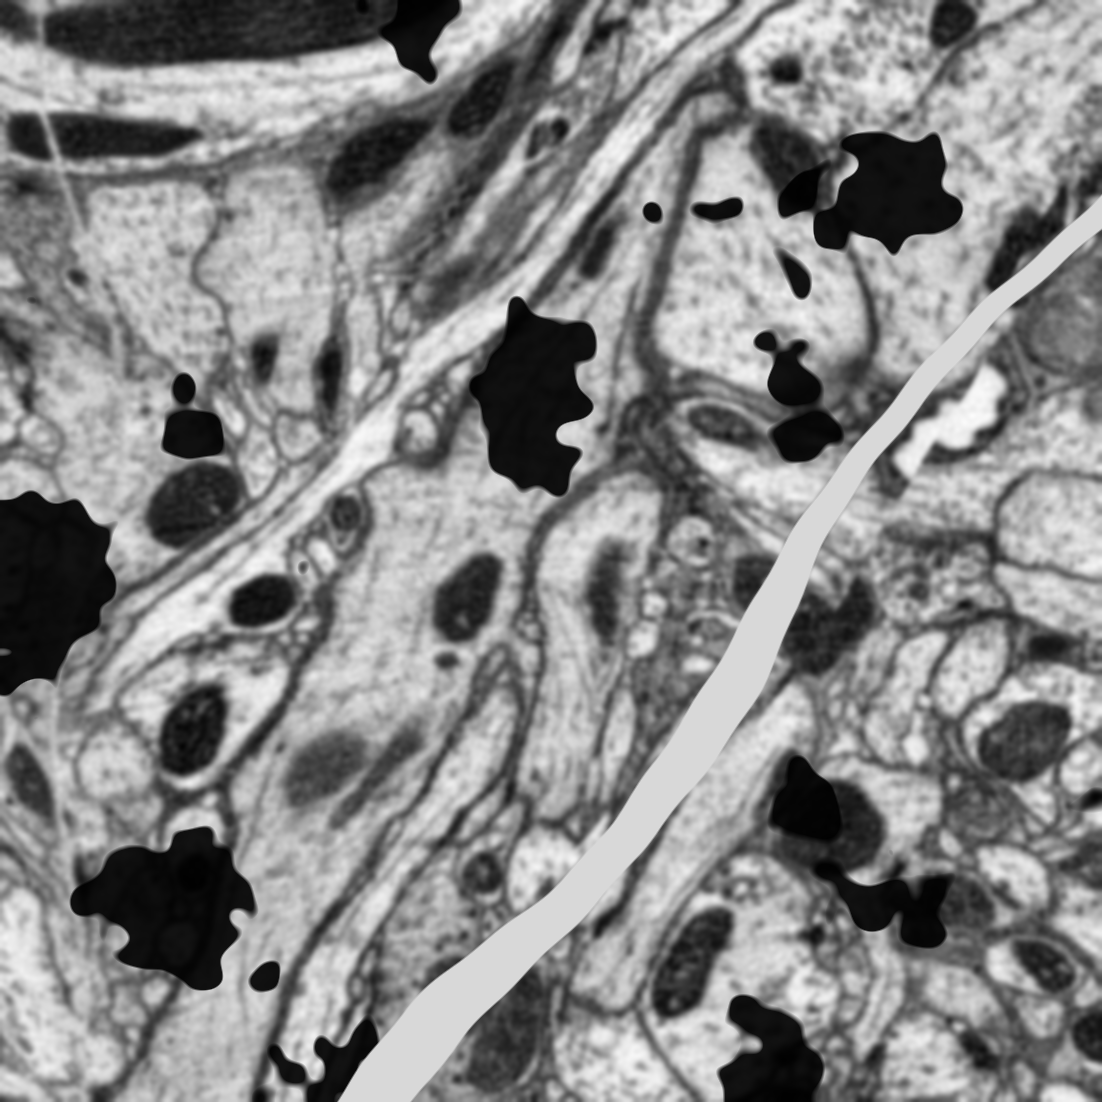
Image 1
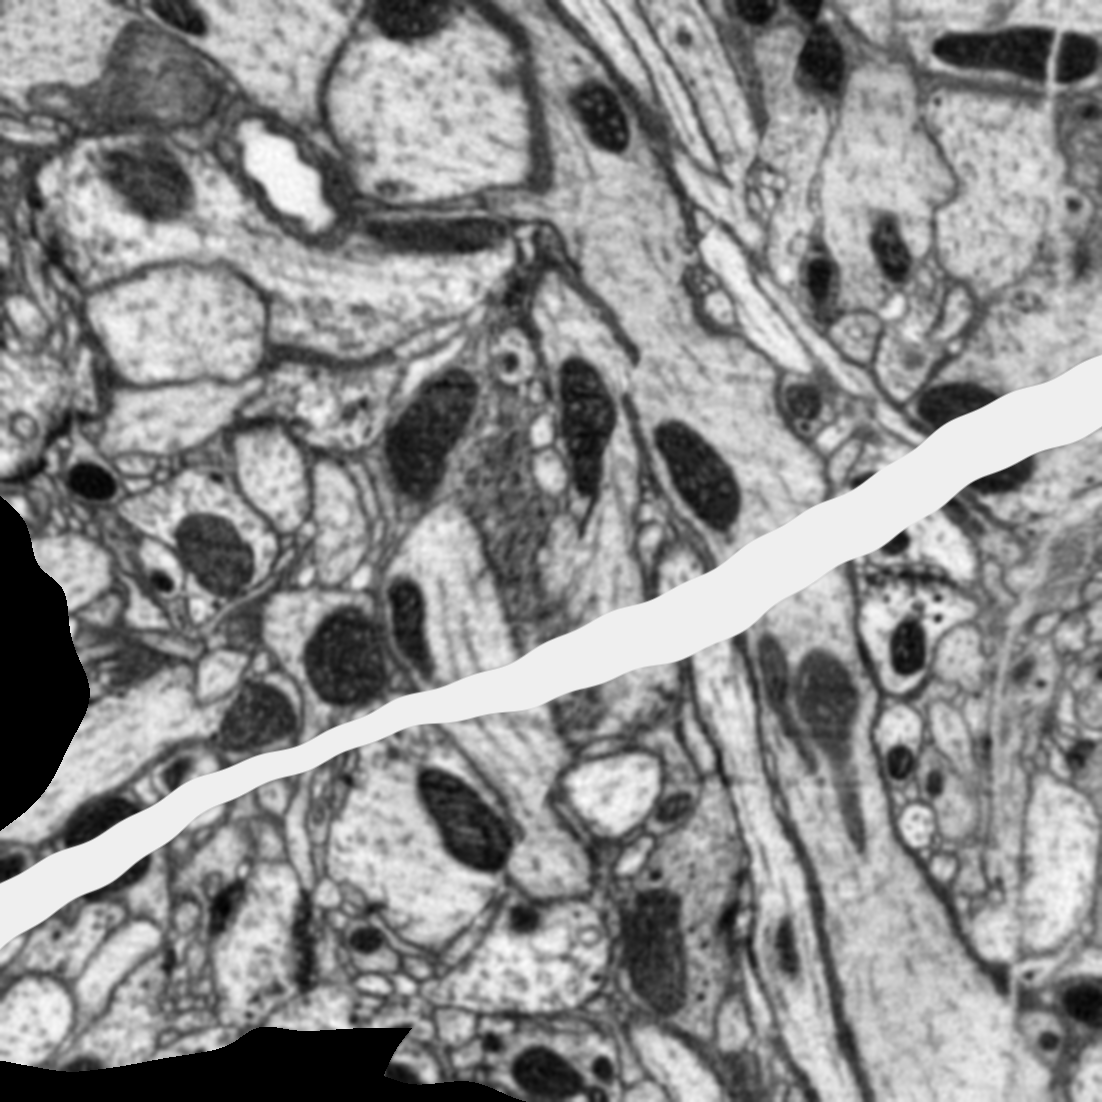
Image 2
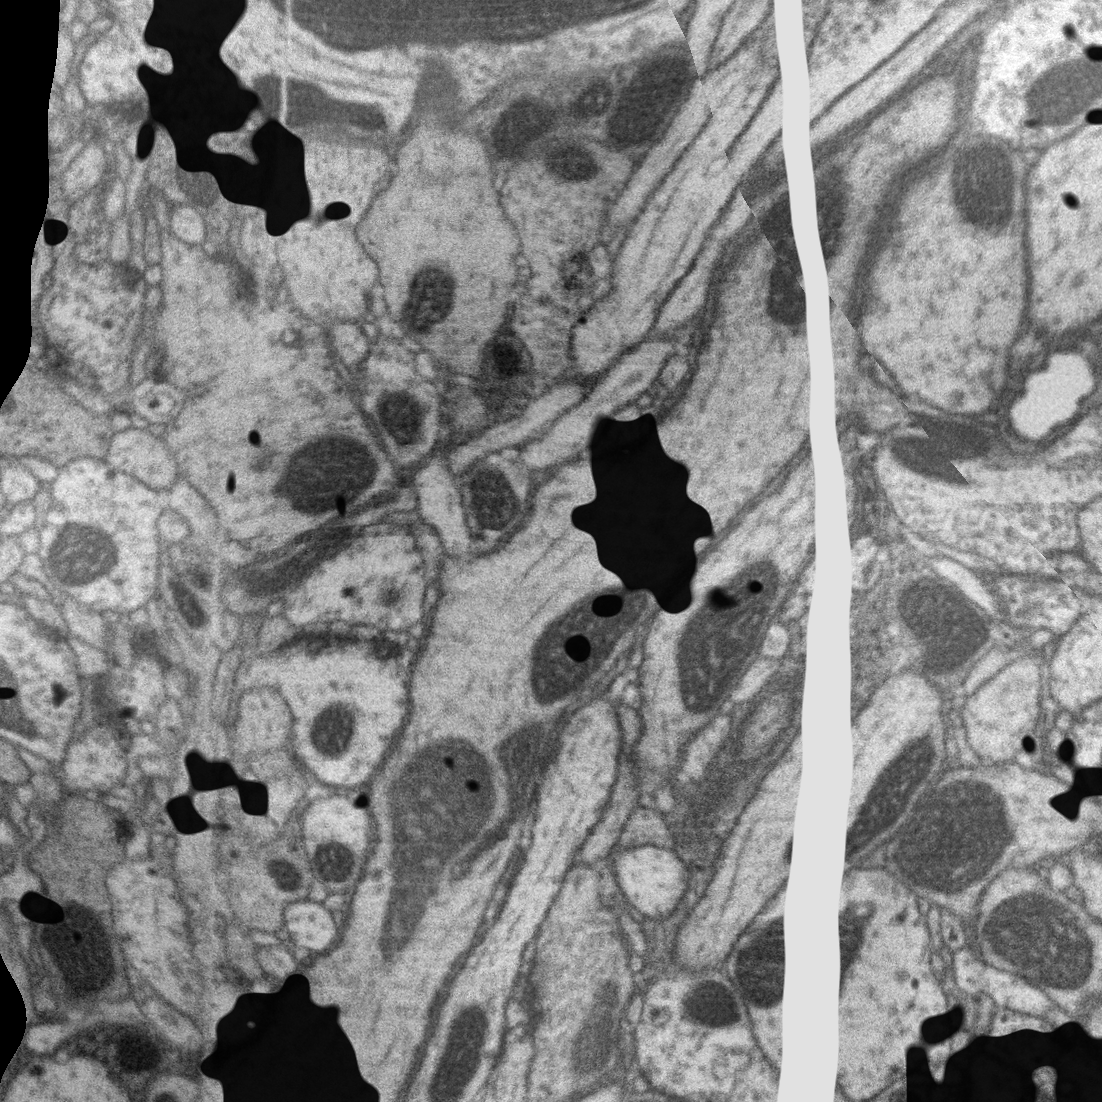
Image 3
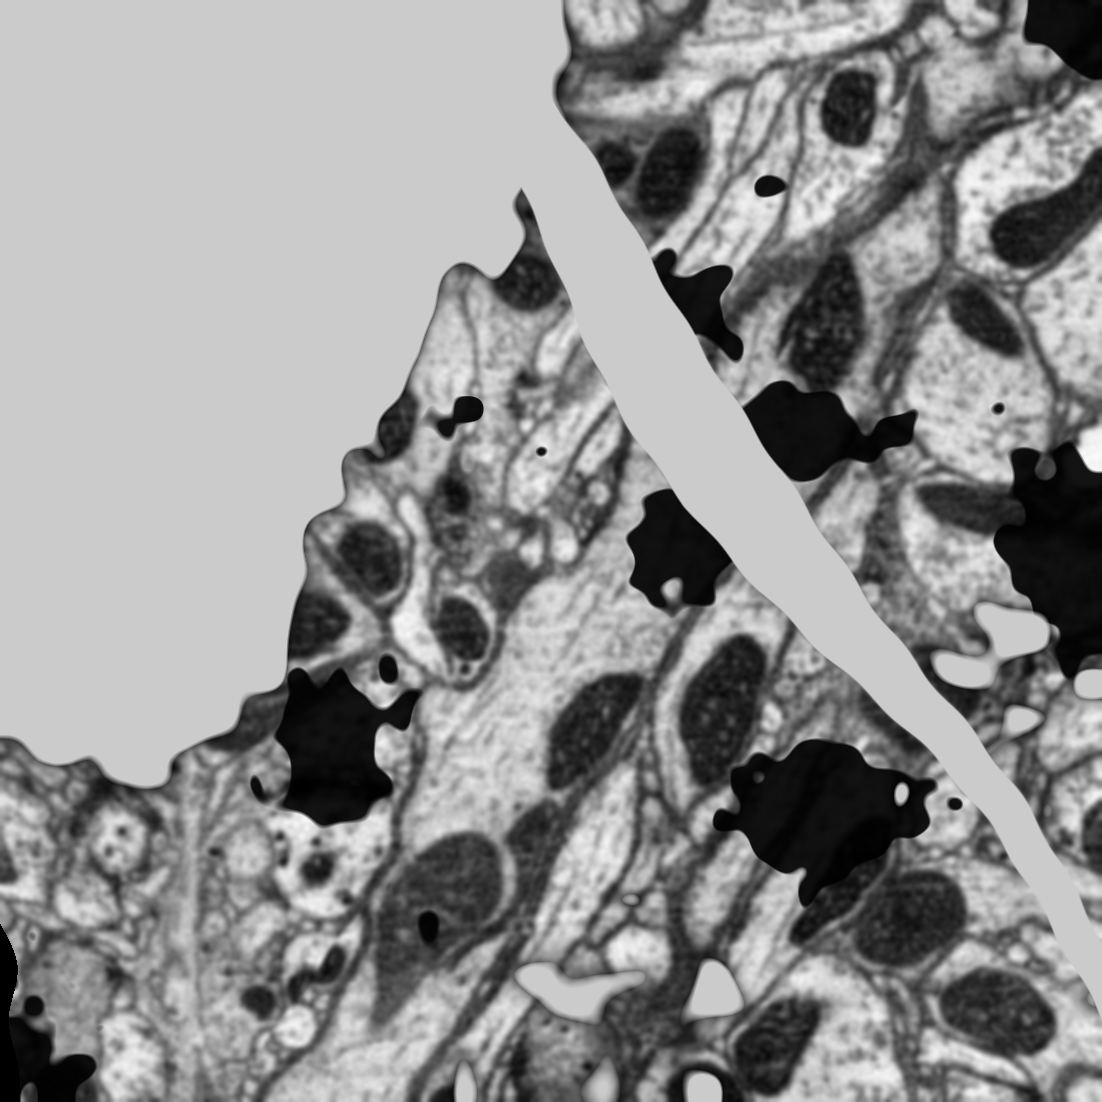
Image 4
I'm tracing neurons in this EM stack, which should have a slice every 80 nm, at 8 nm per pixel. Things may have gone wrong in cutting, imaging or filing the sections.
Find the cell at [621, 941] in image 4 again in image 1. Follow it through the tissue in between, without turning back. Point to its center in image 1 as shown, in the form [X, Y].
[541, 871]

